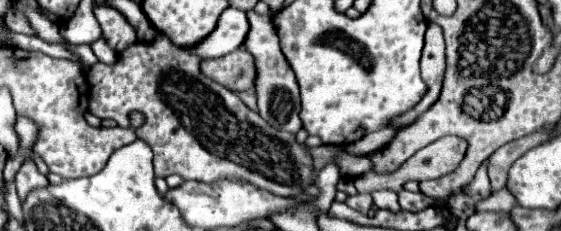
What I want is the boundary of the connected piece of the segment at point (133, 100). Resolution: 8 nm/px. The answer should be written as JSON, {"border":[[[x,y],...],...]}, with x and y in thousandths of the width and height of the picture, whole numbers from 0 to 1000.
{"border":[[[282,147],[271,182],[242,182],[225,216],[210,225],[203,277],[175,268],[153,320],[160,372],[160,485],[175,511],[200,511],[210,545],[228,554],[228,511],[235,485],[257,494],[257,537],[242,554],[250,606],[264,615],[275,658],[275,745],[282,771],[296,771],[303,753],[321,753],[328,779],[378,788],[392,762],[421,762],[456,797],[496,848],[531,848],[563,779],[560,693],[553,649],[542,623],[528,615],[528,589],[517,571],[503,571],[485,554],[460,485],[449,485],[421,398],[399,381],[378,338],[364,329],[357,303],[360,251],[339,225],[328,225],[314,190],[303,182],[299,156]]]}

